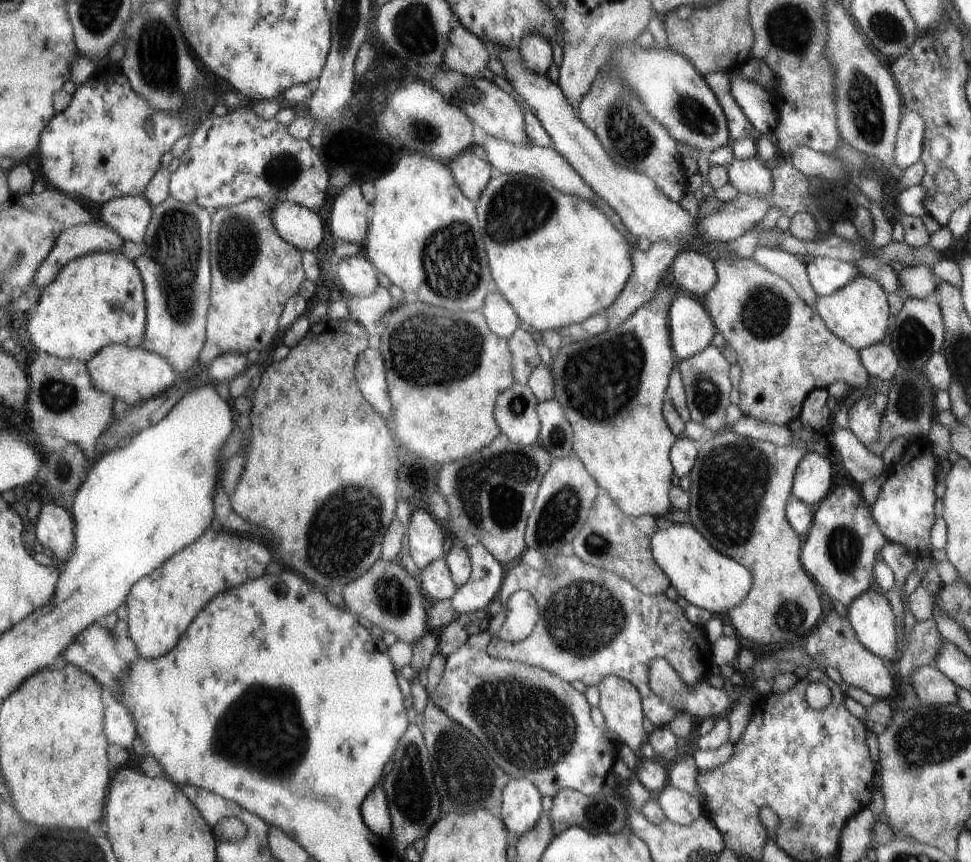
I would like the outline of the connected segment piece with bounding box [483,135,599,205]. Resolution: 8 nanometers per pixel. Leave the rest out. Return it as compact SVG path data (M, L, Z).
M486 136L483 144L487 158L499 174L524 173L552 183L564 194L577 196L579 199L598 204L597 192L584 180L574 165L555 146L543 147L529 144L514 144L502 139Z

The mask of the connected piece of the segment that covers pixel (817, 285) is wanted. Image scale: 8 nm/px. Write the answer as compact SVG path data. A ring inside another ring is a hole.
M810 257L806 259L807 275L818 296L828 296L850 282L859 270L849 262L830 257Z

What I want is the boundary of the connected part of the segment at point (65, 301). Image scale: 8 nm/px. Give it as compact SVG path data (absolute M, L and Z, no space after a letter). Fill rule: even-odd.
M104 251L95 252L92 254L84 255L83 257L73 260L64 270L58 275L58 278L50 285L47 286L40 296L40 301L32 311L29 319L27 320L29 332L31 334L32 342L38 349L46 351L48 354L64 359L78 359L83 360L85 363L91 361L104 347L111 344L123 344L134 348L142 347L144 341L147 339L148 330L148 303L147 303L147 288L145 282L135 261L125 256L121 251Z

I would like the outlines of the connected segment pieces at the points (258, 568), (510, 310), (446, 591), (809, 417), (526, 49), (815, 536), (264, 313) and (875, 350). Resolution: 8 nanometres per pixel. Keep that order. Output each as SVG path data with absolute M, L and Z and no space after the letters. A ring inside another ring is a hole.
M210 528L196 544L167 560L132 589L127 600L129 625L141 658L156 660L171 653L212 598L228 588L264 576L272 562L274 556L266 544L240 534Z
M498 289L488 295L482 311L487 316L492 330L498 336L506 337L508 340L518 332L520 323L523 321L514 306Z
M447 556L432 561L419 574L419 579L424 592L438 601L454 598L458 594L459 586L454 580Z
M825 388L816 389L810 392L808 398L804 401L799 419L802 424L818 432L829 430L833 425L833 413L828 409L826 398L829 392Z
M528 35L521 44L520 52L530 70L548 77L550 68L554 66L554 48L546 37Z
M842 485L828 493L824 500L814 508L813 523L808 534L802 539L800 560L805 571L822 585L827 596L832 600L840 601L846 608L863 592L876 586L874 566L876 566L876 554L890 543L880 530L879 524L874 520L867 502L861 492L854 486Z
M252 199L246 202L221 208L214 212L215 222L212 231L212 266L214 266L214 294L209 314L209 335L206 346L201 354L201 361L210 366L213 360L226 353L247 355L252 350L268 350L278 329L288 301L300 294L302 284L306 280L306 270L302 250L288 242L276 228L270 216L273 205Z
M887 341L864 347L858 354L872 379L892 380L900 371L899 362Z

